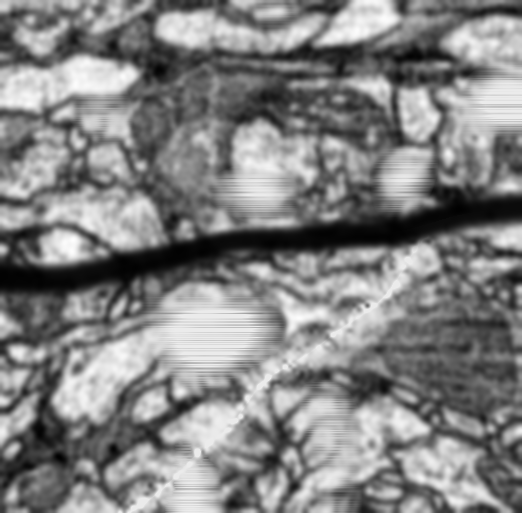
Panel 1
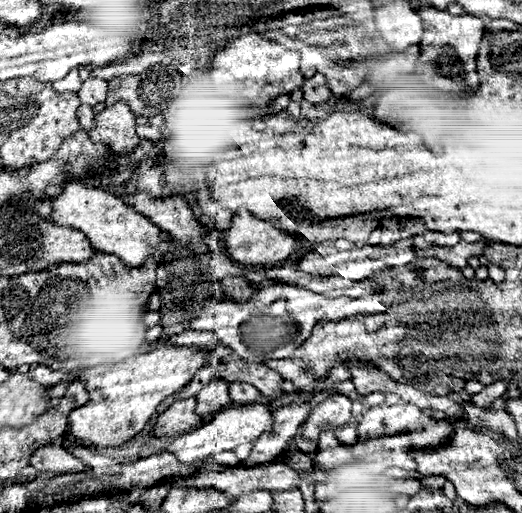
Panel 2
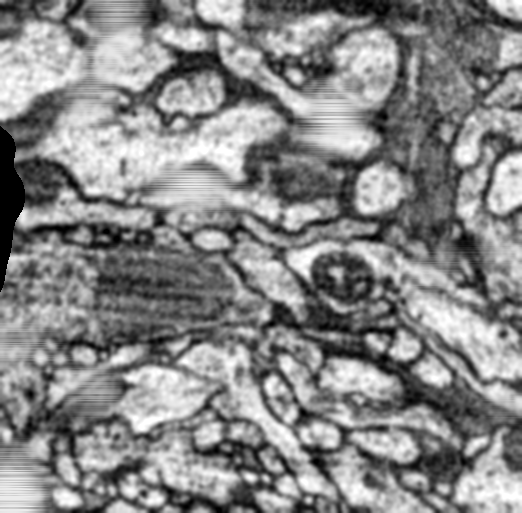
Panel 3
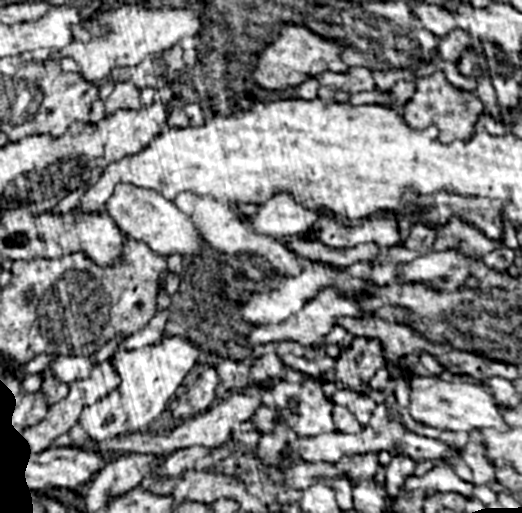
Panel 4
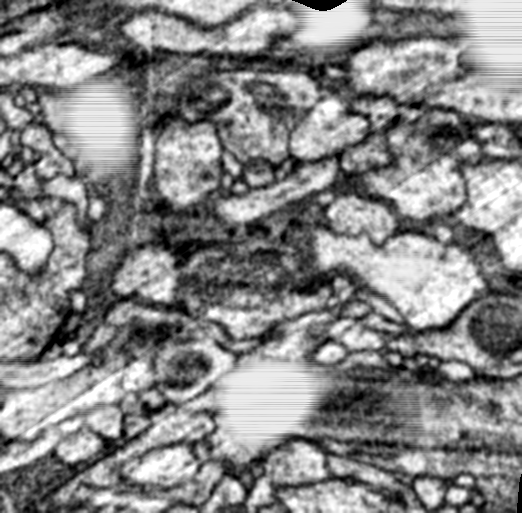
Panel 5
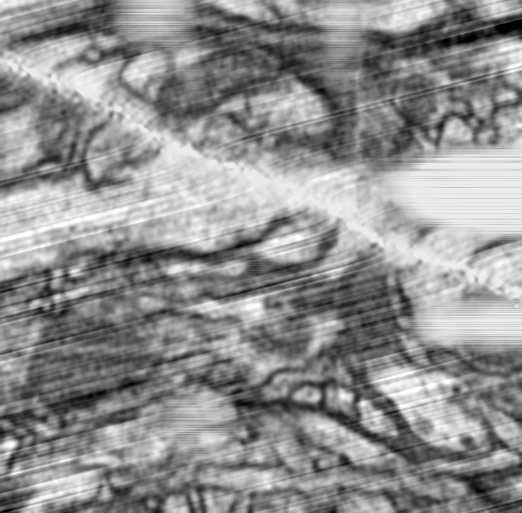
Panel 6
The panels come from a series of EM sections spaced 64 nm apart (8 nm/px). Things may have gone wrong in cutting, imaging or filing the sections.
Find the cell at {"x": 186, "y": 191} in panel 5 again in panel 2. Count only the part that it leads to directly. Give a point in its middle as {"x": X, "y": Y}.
{"x": 254, "y": 69}

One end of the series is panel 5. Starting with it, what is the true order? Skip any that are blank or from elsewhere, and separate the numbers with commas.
5, 3, 1, 2, 6, 4

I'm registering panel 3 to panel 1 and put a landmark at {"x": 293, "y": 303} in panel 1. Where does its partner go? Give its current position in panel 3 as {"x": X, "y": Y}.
{"x": 306, "y": 249}

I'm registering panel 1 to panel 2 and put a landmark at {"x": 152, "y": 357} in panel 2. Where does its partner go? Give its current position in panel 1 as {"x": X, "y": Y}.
{"x": 129, "y": 338}

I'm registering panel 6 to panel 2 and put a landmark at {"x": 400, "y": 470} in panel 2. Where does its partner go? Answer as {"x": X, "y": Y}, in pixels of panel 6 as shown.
{"x": 153, "y": 472}

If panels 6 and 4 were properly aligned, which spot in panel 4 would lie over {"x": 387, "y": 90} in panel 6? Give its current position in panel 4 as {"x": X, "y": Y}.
{"x": 190, "y": 53}

